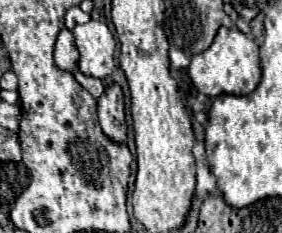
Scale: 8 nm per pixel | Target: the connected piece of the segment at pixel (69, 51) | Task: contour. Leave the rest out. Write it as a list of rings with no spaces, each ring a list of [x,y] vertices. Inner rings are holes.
[[[62,30],[56,40],[54,48],[54,62],[64,72],[76,72],[78,70],[78,48],[74,44],[74,36],[70,30]]]

